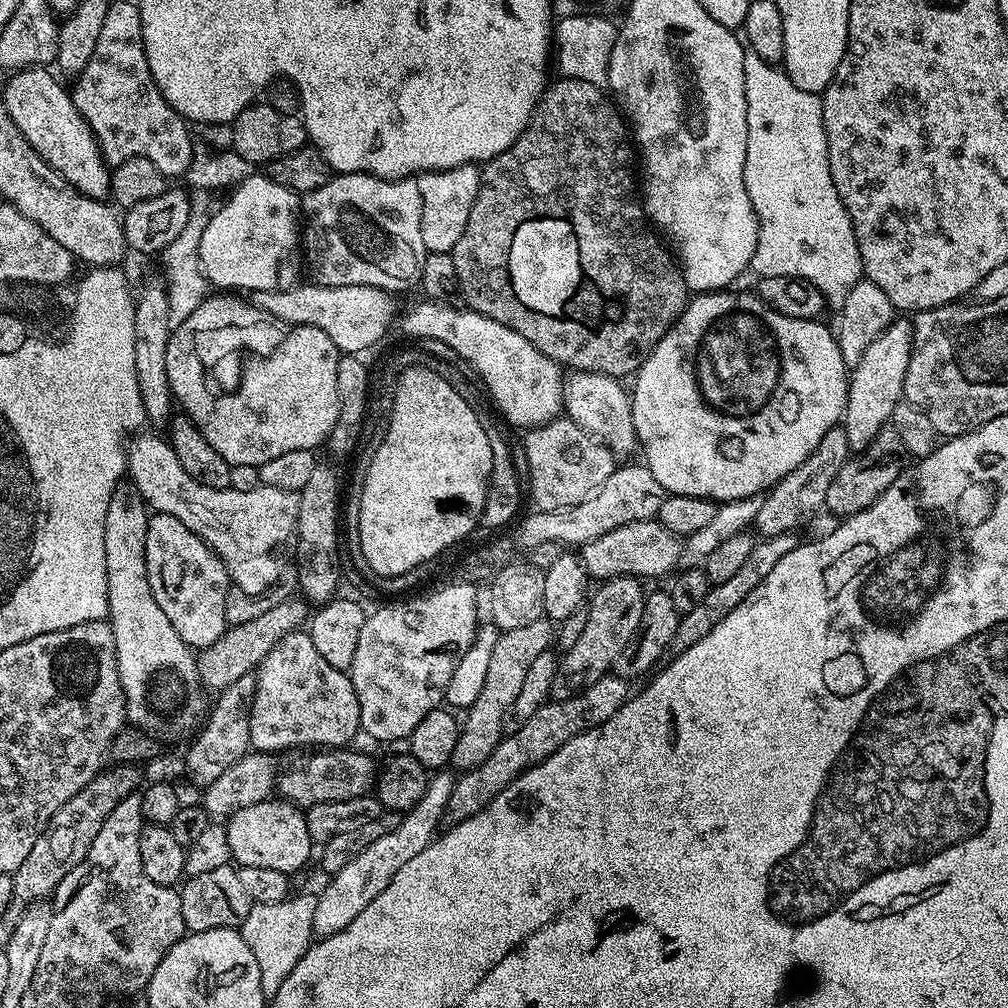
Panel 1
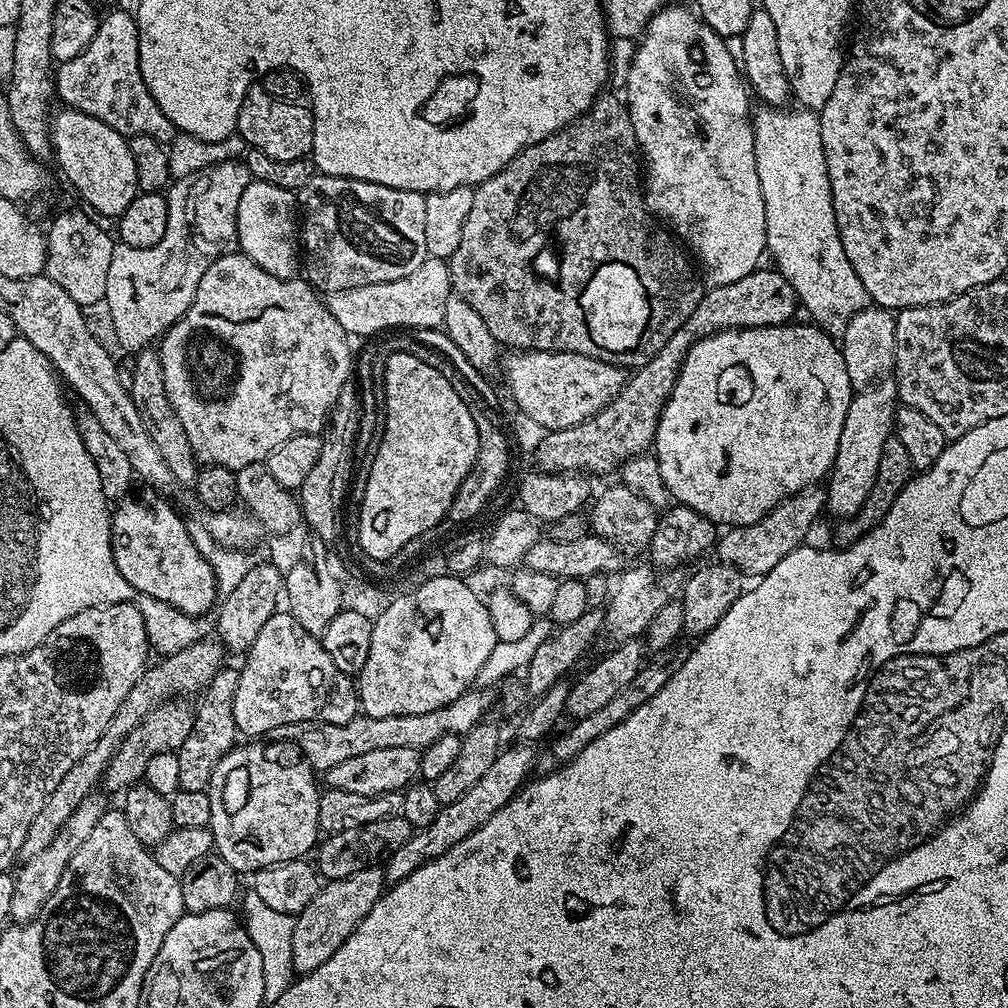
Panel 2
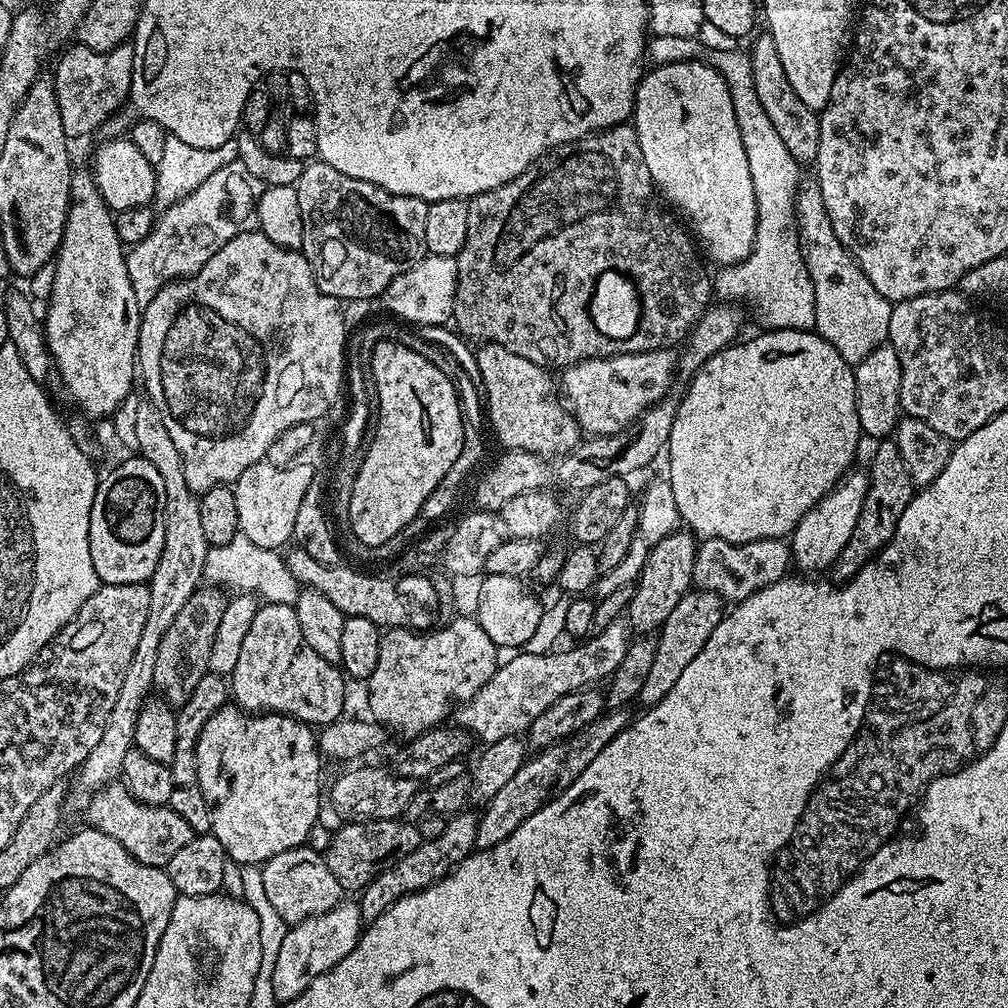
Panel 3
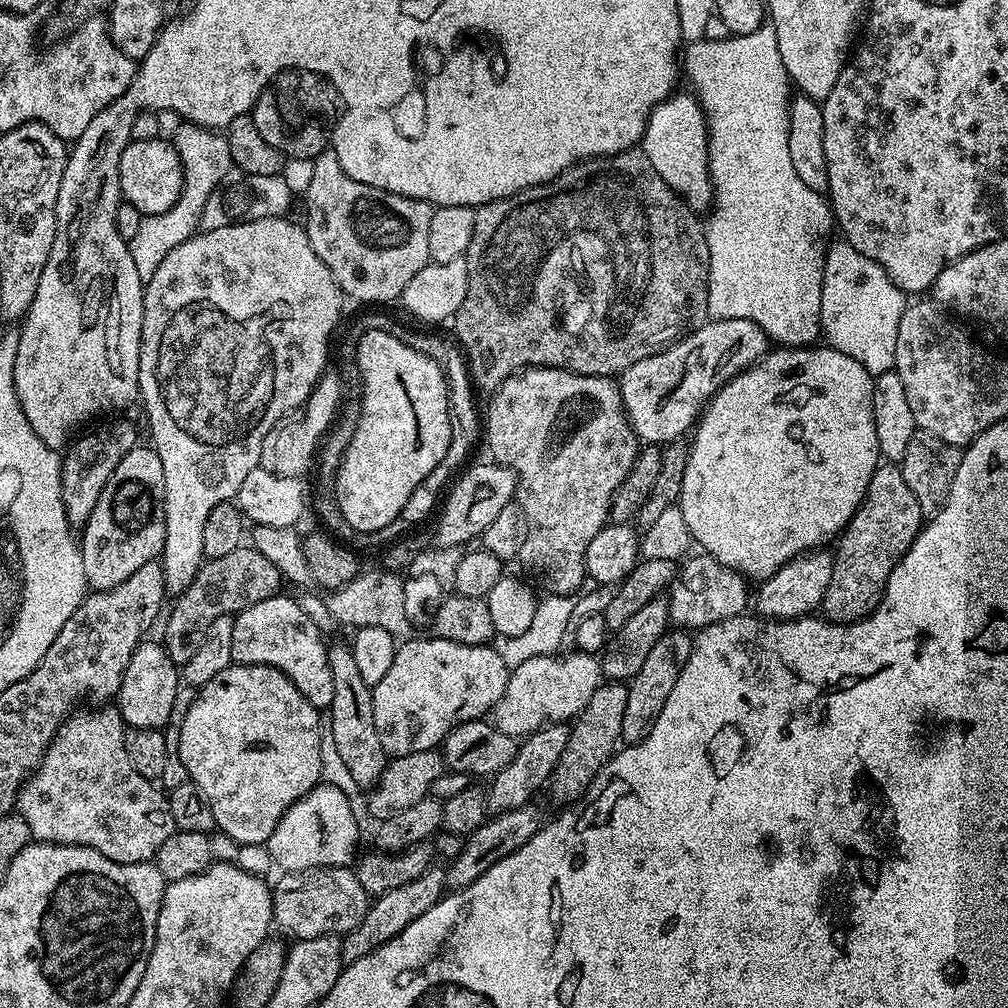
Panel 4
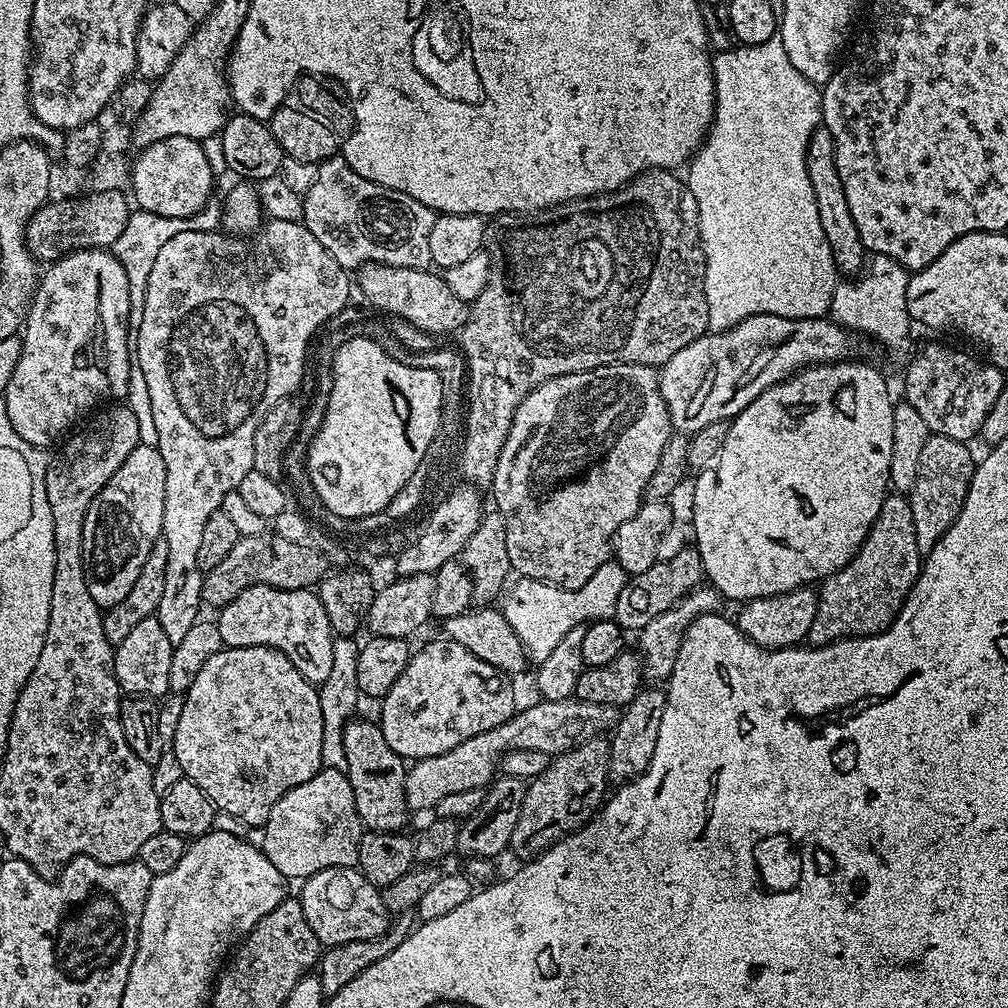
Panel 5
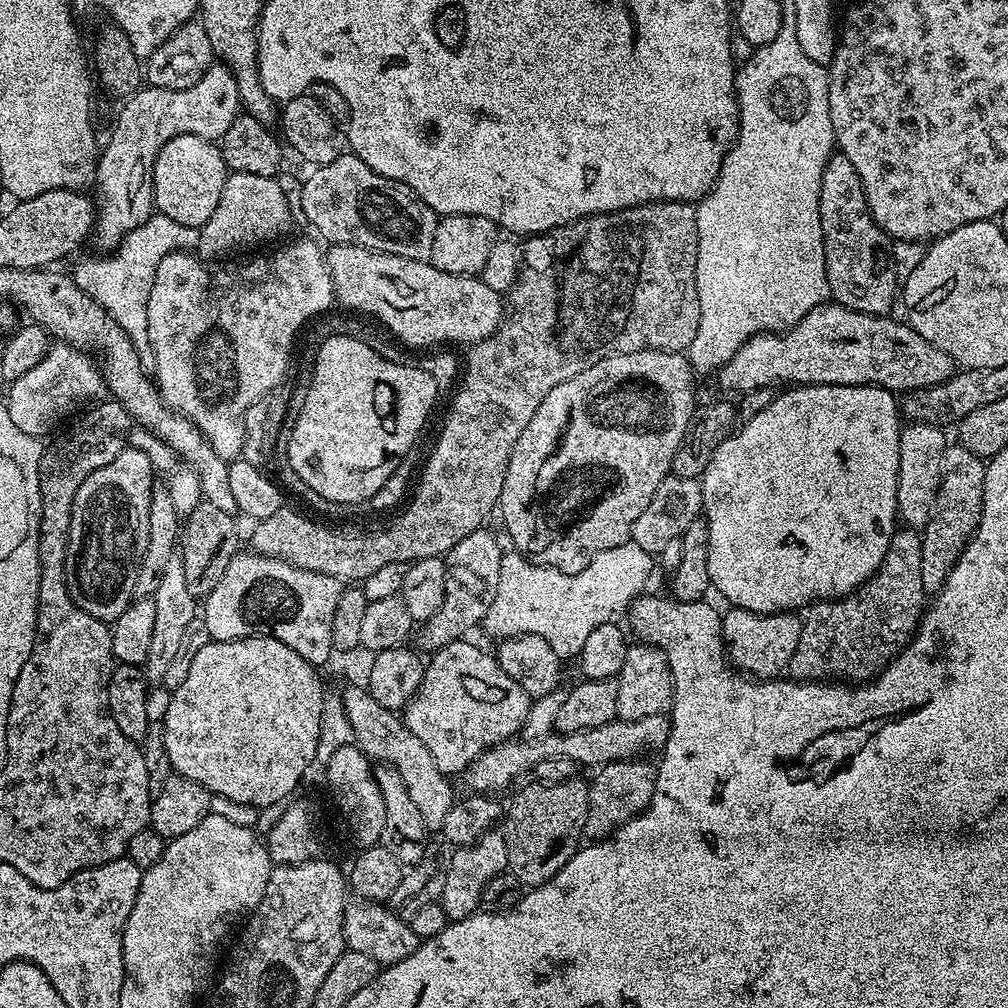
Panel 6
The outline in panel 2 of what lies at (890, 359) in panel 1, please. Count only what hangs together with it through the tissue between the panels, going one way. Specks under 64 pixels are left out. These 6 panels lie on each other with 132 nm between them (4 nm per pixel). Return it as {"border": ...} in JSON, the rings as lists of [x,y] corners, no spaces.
{"border":[[[892,378],[877,380],[875,384],[870,384],[853,395],[850,410],[846,410],[842,438],[838,438],[838,454],[826,477],[826,508],[836,518],[851,518],[862,508],[862,502],[866,502],[878,478],[882,446],[886,446],[889,436],[894,432],[897,407],[896,382]]]}

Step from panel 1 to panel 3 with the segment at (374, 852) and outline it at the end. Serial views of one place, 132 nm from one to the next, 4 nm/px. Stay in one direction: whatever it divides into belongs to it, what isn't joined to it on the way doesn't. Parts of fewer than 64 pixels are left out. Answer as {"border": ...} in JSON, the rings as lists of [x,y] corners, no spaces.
{"border":[[[342,902],[334,906],[334,910],[326,910],[326,914],[306,918],[289,927],[282,946],[279,947],[274,967],[274,998],[277,1002],[298,998],[298,994],[302,994],[302,990],[306,990],[306,986],[310,986],[310,982],[318,978],[318,974],[326,974],[334,966],[338,966],[338,962],[342,962],[342,958],[346,958],[346,954],[354,950],[366,921],[360,917],[359,903],[348,903]]]}

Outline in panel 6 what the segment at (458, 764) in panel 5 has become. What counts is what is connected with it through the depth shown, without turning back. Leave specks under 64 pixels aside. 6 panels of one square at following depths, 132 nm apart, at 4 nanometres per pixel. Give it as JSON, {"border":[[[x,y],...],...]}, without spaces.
{"border":[[[667,715],[647,716],[637,720],[621,720],[619,718],[606,722],[602,726],[593,728],[580,728],[576,732],[563,734],[551,734],[540,740],[527,740],[525,738],[513,738],[503,740],[501,744],[495,744],[481,754],[462,774],[465,789],[476,794],[496,794],[499,788],[507,786],[511,780],[516,780],[520,775],[531,773],[534,765],[546,758],[565,756],[570,758],[573,765],[596,764],[603,766],[613,764],[616,760],[635,760],[648,754],[651,748],[663,749],[668,741],[668,735],[672,729],[671,719]]]}

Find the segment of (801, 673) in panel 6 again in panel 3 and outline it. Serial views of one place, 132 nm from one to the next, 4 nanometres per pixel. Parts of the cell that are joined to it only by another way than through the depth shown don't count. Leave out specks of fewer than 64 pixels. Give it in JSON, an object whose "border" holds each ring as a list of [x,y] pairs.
{"border":[[[885,438],[875,445],[876,453],[872,456],[872,465],[866,468],[868,473],[868,489],[862,502],[862,514],[858,514],[858,526],[854,526],[854,534],[850,534],[850,542],[846,542],[842,554],[833,562],[830,576],[833,581],[847,582],[862,570],[862,566],[881,552],[896,533],[898,518],[906,506],[910,506],[914,495],[914,485],[910,474],[906,474],[906,462],[902,462],[902,454],[898,454],[895,439]]]}

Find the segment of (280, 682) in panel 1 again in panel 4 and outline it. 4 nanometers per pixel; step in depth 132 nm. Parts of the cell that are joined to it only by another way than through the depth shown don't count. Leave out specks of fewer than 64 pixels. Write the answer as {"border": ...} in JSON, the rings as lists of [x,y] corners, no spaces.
{"border":[[[277,594],[262,602],[246,606],[234,617],[234,650],[232,659],[237,664],[261,664],[277,668],[302,690],[302,694],[318,710],[332,704],[334,682],[330,674],[328,644],[321,630],[298,606],[296,598]]]}

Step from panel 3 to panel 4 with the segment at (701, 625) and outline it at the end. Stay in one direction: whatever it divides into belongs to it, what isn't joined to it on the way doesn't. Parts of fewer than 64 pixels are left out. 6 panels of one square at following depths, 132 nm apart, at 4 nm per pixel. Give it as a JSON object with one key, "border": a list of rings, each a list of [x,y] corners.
{"border":[[[669,630],[654,642],[650,654],[646,654],[646,662],[642,662],[642,670],[627,681],[628,697],[626,698],[626,714],[622,714],[622,737],[628,742],[639,742],[654,726],[658,714],[662,714],[662,706],[666,706],[666,698],[670,698],[670,690],[674,690],[674,682],[678,682],[678,674],[682,674],[682,666],[686,658],[690,658],[693,637],[684,630]]]}

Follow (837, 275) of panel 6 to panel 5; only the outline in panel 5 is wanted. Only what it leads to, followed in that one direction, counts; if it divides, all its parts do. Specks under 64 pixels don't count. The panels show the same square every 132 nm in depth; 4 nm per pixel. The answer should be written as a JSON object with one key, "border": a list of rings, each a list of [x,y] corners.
{"border":[[[826,127],[815,128],[808,140],[806,146],[806,174],[810,174],[810,186],[814,186],[814,202],[818,202],[818,222],[822,222],[822,230],[826,233],[826,242],[830,242],[830,254],[834,254],[837,273],[859,273],[866,264],[866,249],[862,238],[858,234],[858,226],[854,226],[854,214],[850,214],[850,202],[846,202],[846,190],[842,190],[842,178],[838,178],[834,138]]]}

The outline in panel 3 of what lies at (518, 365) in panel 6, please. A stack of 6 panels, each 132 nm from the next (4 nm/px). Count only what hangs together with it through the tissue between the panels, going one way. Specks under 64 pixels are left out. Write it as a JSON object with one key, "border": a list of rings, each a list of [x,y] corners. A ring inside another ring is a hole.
{"border":[[[631,123],[601,128],[591,136],[583,136],[581,140],[550,149],[535,164],[518,174],[518,178],[468,200],[470,219],[466,225],[466,242],[455,257],[458,282],[452,307],[454,325],[456,324],[462,335],[469,336],[470,339],[476,340],[475,342],[506,346],[506,350],[514,350],[514,354],[522,354],[522,358],[530,358],[530,362],[545,366],[567,366],[589,358],[621,356],[627,352],[653,352],[672,346],[675,340],[683,341],[692,331],[692,327],[700,321],[704,311],[713,303],[714,280],[710,272],[708,276],[707,270],[704,269],[705,261],[693,237],[687,231],[684,233],[664,213],[663,207],[665,208],[665,205],[658,199],[656,186],[650,178],[650,170],[646,170],[642,146],[638,146],[636,130]],[[201,586],[186,598],[186,606],[178,610],[173,624],[166,629],[158,646],[158,658],[154,661],[154,688],[165,704],[179,706],[186,703],[190,694],[194,694],[194,686],[198,686],[198,681],[208,672],[214,634],[218,634],[218,622],[222,622],[228,601],[223,587]]]}

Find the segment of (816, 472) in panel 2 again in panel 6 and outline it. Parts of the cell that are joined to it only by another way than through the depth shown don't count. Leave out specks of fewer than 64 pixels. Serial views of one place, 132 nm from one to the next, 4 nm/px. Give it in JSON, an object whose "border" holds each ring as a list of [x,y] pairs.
{"border":[[[810,384],[807,386],[792,386],[777,395],[754,418],[743,421],[739,425],[738,431],[727,436],[714,450],[712,460],[705,468],[702,477],[704,485],[704,510],[703,515],[708,521],[710,530],[710,578],[712,588],[720,591],[734,608],[745,608],[751,612],[796,612],[807,609],[809,604],[815,604],[817,600],[836,600],[839,596],[850,594],[858,586],[862,586],[868,579],[877,572],[886,558],[886,550],[892,541],[892,535],[898,531],[898,517],[896,514],[896,499],[898,498],[898,446],[900,445],[900,430],[902,427],[902,413],[898,407],[898,400],[893,393],[886,388],[878,388],[875,384],[851,384],[850,386],[838,386],[837,384]]]}

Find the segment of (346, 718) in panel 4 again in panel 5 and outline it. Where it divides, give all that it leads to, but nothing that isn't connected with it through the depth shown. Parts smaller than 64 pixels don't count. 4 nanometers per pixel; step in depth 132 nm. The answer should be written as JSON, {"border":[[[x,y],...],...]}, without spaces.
{"border":[[[351,719],[344,727],[342,745],[345,747],[347,776],[356,799],[357,814],[365,829],[374,832],[399,832],[405,826],[410,809],[406,798],[406,761],[386,742],[375,719]]]}

